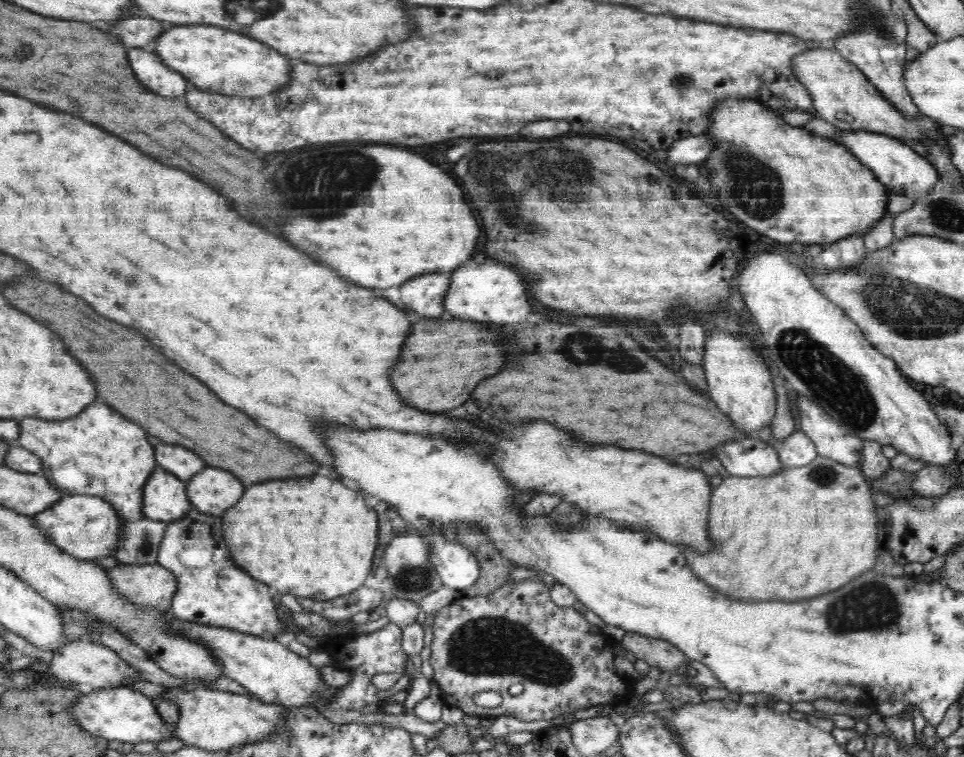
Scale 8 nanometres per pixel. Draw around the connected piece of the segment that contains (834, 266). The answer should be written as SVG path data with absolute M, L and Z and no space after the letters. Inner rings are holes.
M864 236L842 238L824 246L820 254L824 268L828 271L843 271L848 267L858 266L858 262L862 262L864 256L868 256Z

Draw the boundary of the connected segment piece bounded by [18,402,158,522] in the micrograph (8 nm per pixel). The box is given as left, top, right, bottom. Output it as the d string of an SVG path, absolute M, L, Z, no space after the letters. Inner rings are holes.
M105 402L104 406L92 404L80 416L62 422L24 418L20 422L18 444L43 460L42 473L49 478L52 470L60 468L62 462L74 460L90 480L88 488L84 488L84 495L104 497L126 522L134 522L145 518L142 511L144 480L148 480L148 472L152 474L158 468L154 445L146 440L144 427L134 422Z

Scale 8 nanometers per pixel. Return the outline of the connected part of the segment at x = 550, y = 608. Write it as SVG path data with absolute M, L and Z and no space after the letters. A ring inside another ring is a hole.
M509 578L506 584L486 595L463 595L434 612L432 624L429 661L447 708L459 708L466 715L479 718L508 715L523 722L551 722L564 720L564 716L576 716L576 712L596 712L596 708L624 708L634 699L636 682L616 668L612 653L616 642L612 636L604 632L600 624L592 624L584 612L576 612L571 605L557 605L551 599L550 587L542 580ZM485 691L500 693L502 704L494 709L477 706L473 696Z

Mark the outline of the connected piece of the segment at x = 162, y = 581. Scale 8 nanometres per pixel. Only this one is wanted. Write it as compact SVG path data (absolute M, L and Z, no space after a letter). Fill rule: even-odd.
M118 565L110 570L116 591L134 603L168 608L178 591L178 577L163 565Z

